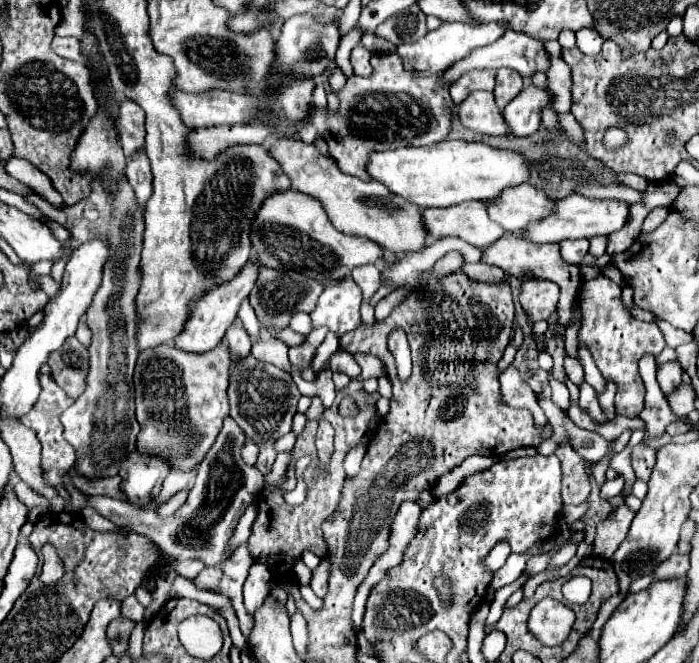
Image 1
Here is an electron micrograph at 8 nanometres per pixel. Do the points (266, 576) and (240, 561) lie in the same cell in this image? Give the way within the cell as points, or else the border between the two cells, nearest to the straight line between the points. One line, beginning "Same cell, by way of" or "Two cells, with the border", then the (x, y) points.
Two cells, with the border (253, 617), (247, 614), (244, 605), (242, 589), (245, 580), (248, 576), (249, 568), (254, 563)

